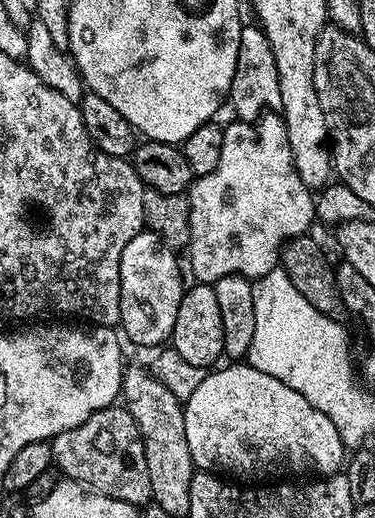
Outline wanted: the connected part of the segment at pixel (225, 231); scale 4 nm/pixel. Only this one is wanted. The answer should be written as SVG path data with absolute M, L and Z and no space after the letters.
M274 110L263 113L257 122L236 120L224 128L223 146L216 169L197 177L189 188L188 197L191 206L190 270L192 278L202 284L215 285L222 277L230 275L260 279L279 265L283 243L305 235L316 218L315 197L294 166L283 115Z

